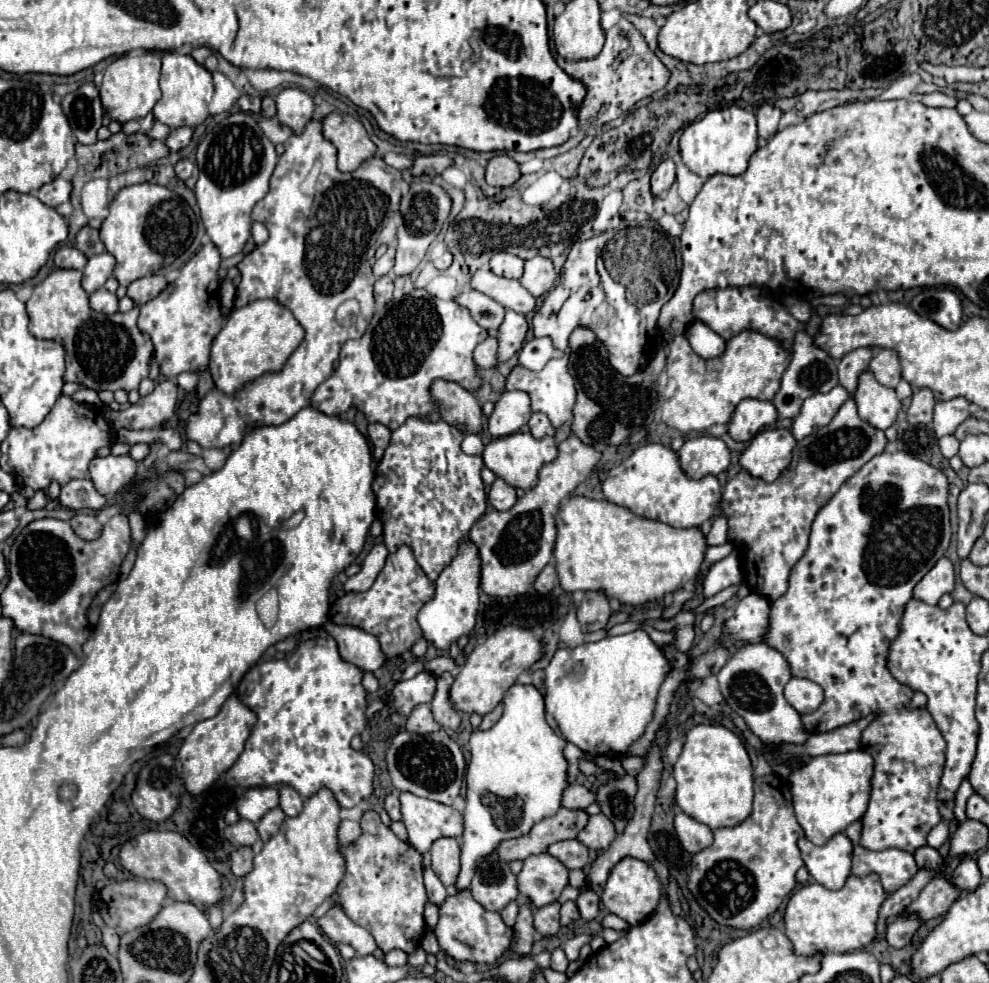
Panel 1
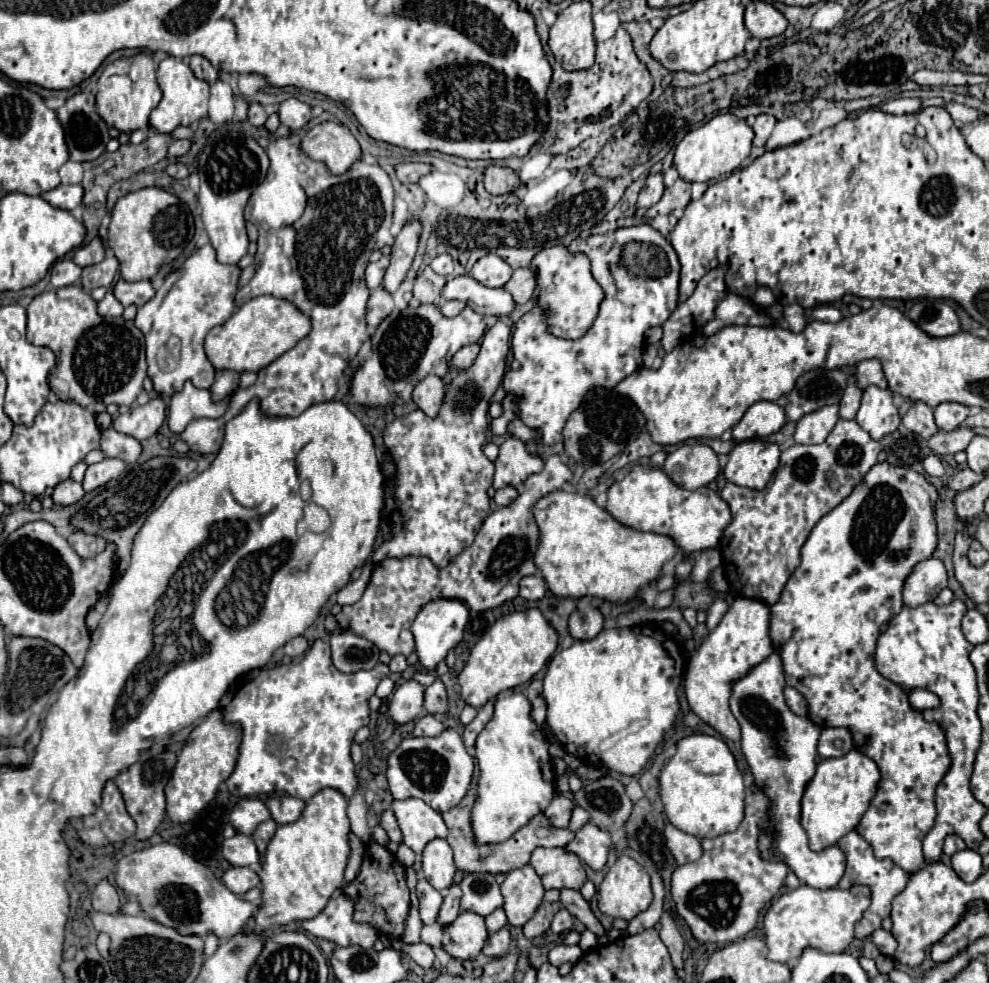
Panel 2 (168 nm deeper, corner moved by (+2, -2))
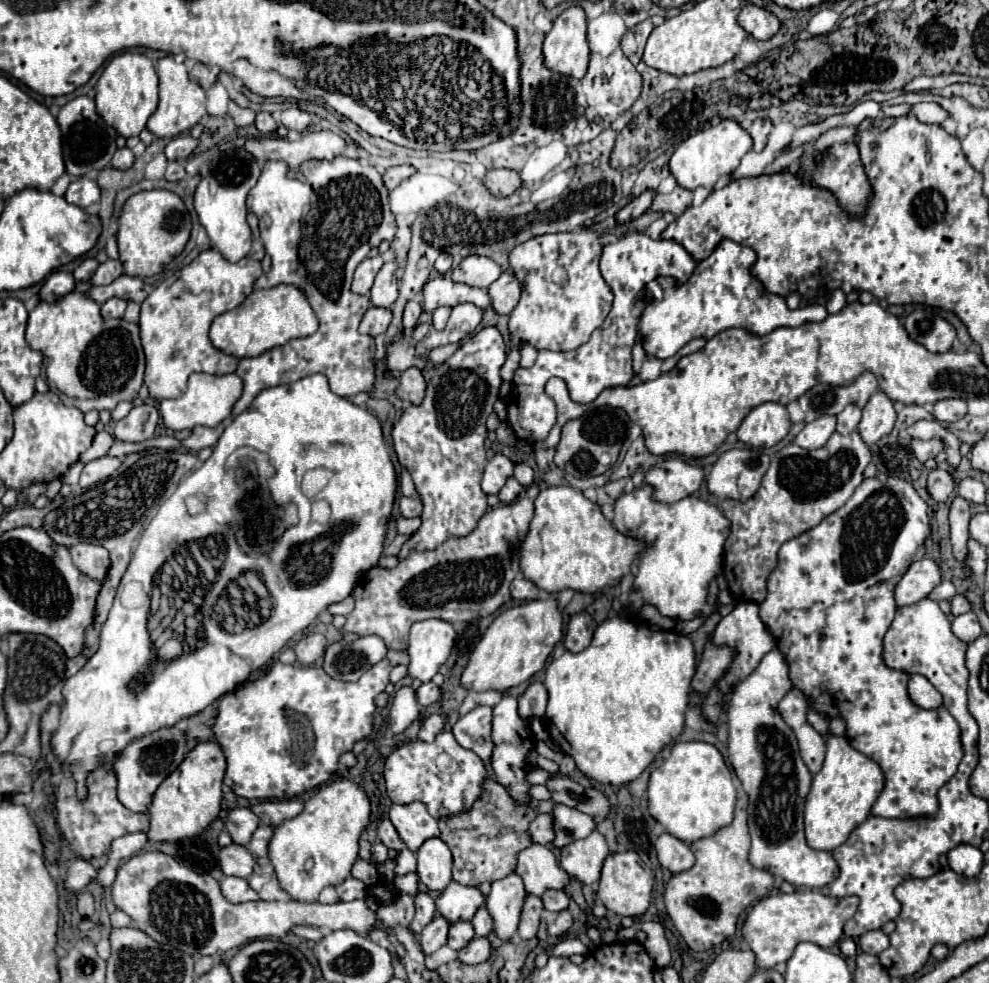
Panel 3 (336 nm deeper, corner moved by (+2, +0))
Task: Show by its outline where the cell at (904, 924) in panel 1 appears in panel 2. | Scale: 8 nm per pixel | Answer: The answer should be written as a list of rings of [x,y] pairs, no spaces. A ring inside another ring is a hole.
[[[878,928],[876,932],[872,932],[872,938],[874,938],[874,944],[878,946],[878,950],[884,954],[884,956],[892,956],[896,952],[896,938],[892,936],[892,932],[884,930],[884,928]]]

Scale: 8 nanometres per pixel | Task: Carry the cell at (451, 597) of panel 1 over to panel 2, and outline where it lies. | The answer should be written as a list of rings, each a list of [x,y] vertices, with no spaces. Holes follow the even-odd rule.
[[[438,598],[438,600],[430,600],[426,606],[422,606],[422,610],[418,612],[418,616],[412,624],[412,634],[416,638],[416,652],[418,652],[420,664],[426,666],[426,670],[434,670],[438,666],[438,662],[446,658],[448,650],[454,648],[462,640],[468,616],[470,616],[468,606],[456,598]]]

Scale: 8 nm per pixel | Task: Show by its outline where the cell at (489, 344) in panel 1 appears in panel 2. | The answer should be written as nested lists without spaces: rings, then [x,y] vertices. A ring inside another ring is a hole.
[[[480,344],[464,346],[462,350],[458,350],[458,352],[454,354],[454,358],[452,358],[452,366],[456,366],[456,368],[470,368],[470,366],[474,364],[478,352],[480,352]]]

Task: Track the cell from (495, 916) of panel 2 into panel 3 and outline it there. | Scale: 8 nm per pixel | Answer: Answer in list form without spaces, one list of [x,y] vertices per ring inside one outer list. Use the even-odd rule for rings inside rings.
[[[478,908],[478,912],[472,918],[472,926],[474,926],[476,936],[488,936],[492,932],[492,920],[490,914],[486,912],[486,908]]]

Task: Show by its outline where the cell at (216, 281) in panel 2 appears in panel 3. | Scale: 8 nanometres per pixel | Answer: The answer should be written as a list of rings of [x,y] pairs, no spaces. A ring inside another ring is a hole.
[[[212,248],[194,258],[192,264],[184,266],[172,284],[164,282],[148,294],[140,312],[140,338],[146,354],[144,384],[150,390],[150,398],[160,402],[164,398],[182,396],[186,380],[194,372],[212,376],[236,372],[238,358],[214,348],[208,338],[208,330],[218,314],[242,304],[262,274],[262,264],[258,260],[242,258],[232,264],[216,248]]]

